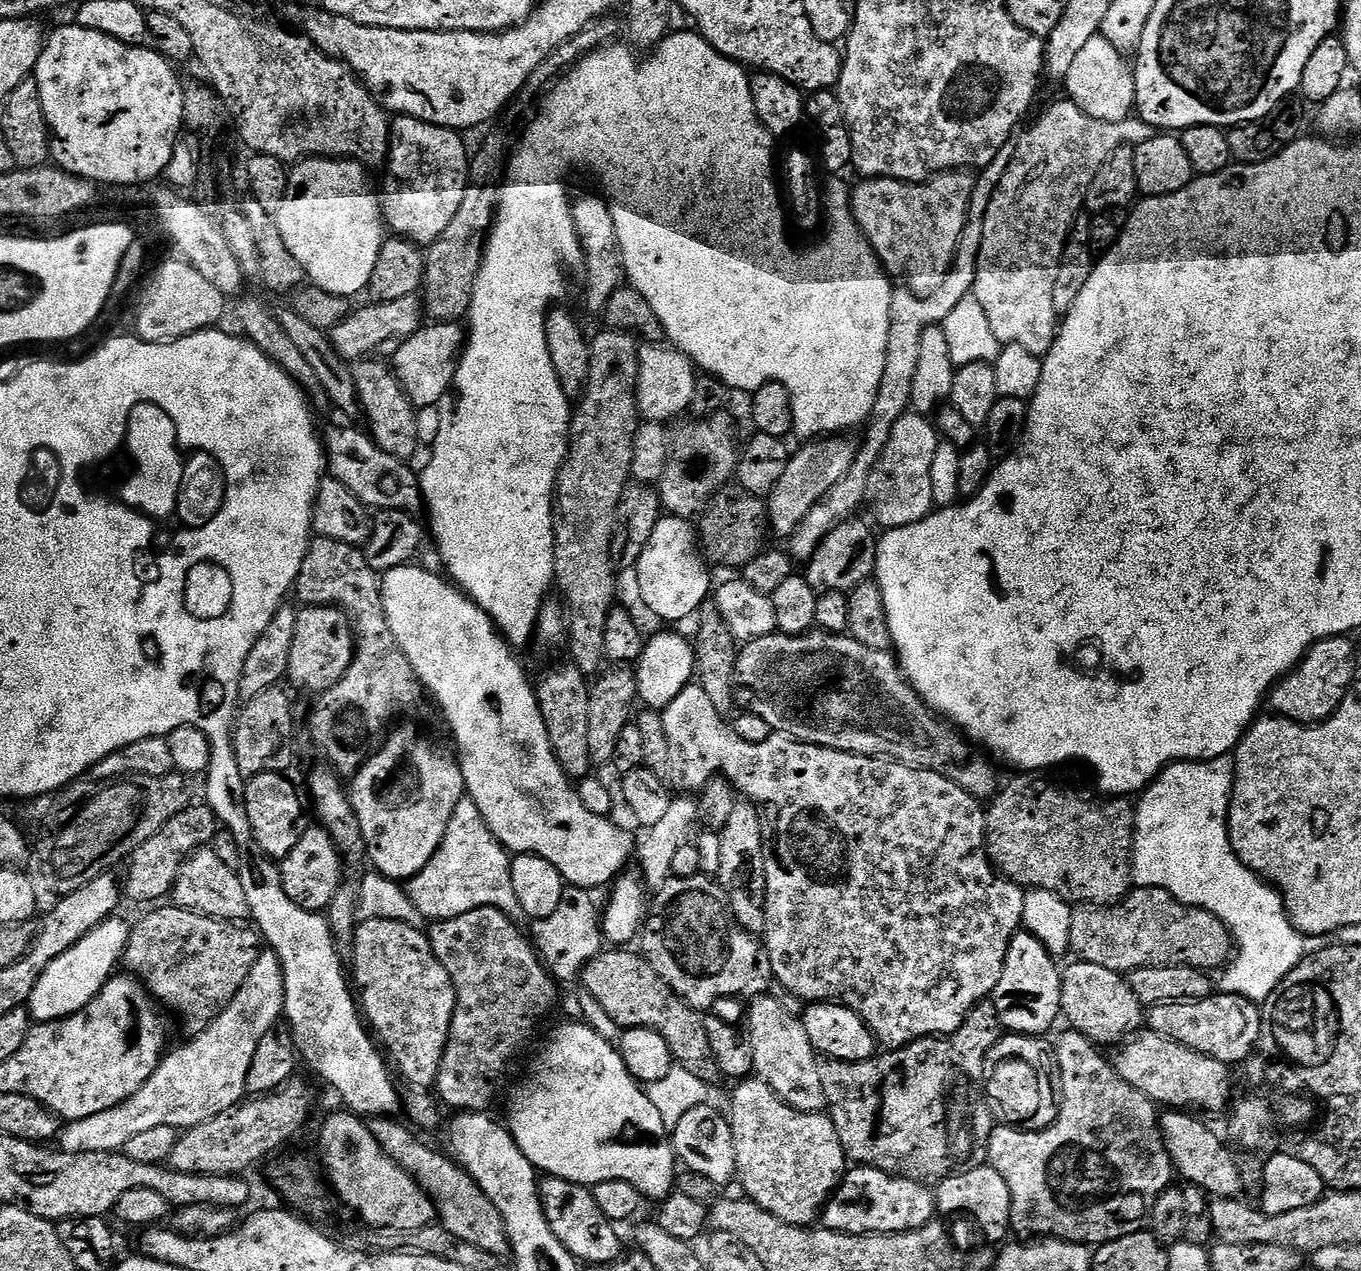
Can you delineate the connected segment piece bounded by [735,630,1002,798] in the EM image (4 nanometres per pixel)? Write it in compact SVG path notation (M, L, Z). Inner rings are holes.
M813 630L804 633L802 636L782 636L773 634L763 636L757 640L749 640L736 653L735 671L735 703L749 717L755 718L759 723L768 725L773 733L791 736L794 740L801 740L803 744L817 744L823 748L833 748L839 752L852 752L856 756L878 756L889 760L897 760L900 764L905 764L911 768L921 768L930 770L934 774L942 774L950 778L962 790L966 790L977 798L991 798L996 795L1001 787L1002 781L996 777L995 763L987 764L980 756L975 756L973 745L949 721L938 718L936 713L920 699L919 694L908 682L908 677L904 674L904 669L900 667L900 661L891 651L870 650L870 646L862 646L854 637L847 634L838 634L823 630Z

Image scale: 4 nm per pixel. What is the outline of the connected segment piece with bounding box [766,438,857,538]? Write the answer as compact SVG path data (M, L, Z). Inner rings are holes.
M817 438L791 453L782 478L772 489L766 502L770 528L783 538L789 538L812 508L823 500L832 488L846 476L857 452L857 445L848 438Z

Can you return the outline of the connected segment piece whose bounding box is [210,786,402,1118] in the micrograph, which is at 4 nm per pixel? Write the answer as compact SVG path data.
M243 786L237 787L236 792L218 793L216 801L211 801L210 807L216 815L217 821L222 825L223 831L229 832L240 848L238 871L242 890L246 893L246 902L250 902L251 923L258 929L263 943L275 952L276 957L280 959L282 974L284 975L283 1019L292 1029L292 1037L296 1043L299 1059L303 1063L305 1060L344 1099L343 1107L347 1111L355 1112L361 1118L395 1117L396 1111L399 1113L402 1108L401 1093L396 1093L396 1088L392 1085L387 1070L384 1069L384 1064L386 1065L385 1057L362 1019L362 1012L354 999L349 977L348 980L344 977L344 968L340 965L342 952L341 949L336 947L336 940L332 936L327 919L319 912L300 908L291 900L289 894L286 894L277 861L270 859L256 845L254 830L250 826L250 814L246 814L246 790Z

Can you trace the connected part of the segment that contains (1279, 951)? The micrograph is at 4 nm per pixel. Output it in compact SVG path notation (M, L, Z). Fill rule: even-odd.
M1231 755L1219 756L1217 760L1182 760L1173 762L1144 789L1139 793L1138 799L1135 801L1136 809L1136 831L1132 838L1132 879L1141 889L1165 888L1174 898L1178 898L1184 904L1191 907L1200 907L1202 910L1209 911L1210 914L1216 915L1223 922L1232 936L1234 945L1234 955L1228 960L1226 967L1219 973L1218 988L1221 993L1229 996L1245 996L1247 1000L1257 1002L1267 1001L1271 997L1272 992L1286 978L1286 974L1290 974L1290 970L1294 970L1294 966L1298 966L1300 961L1306 955L1306 937L1290 922L1288 911L1284 909L1284 899L1280 893L1272 887L1266 880L1261 880L1255 872L1249 870L1242 861L1236 857L1236 851L1232 848L1232 843L1228 837L1228 799L1232 796L1232 781L1234 779L1234 760Z

